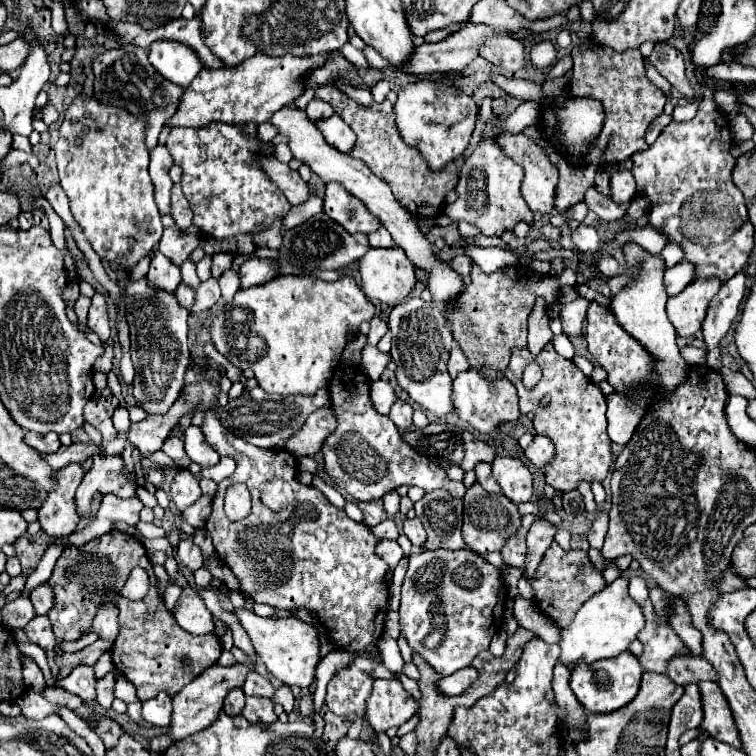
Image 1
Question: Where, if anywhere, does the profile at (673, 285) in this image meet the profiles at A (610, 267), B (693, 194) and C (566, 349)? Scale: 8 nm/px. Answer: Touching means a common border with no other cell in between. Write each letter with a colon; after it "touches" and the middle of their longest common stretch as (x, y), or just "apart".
A: apart
B: touches (693, 264)
C: apart

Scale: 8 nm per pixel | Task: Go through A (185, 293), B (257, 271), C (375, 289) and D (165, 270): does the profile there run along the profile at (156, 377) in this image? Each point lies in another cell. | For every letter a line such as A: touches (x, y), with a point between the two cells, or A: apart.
A: touches (179, 302)
B: apart
C: apart
D: touches (158, 288)

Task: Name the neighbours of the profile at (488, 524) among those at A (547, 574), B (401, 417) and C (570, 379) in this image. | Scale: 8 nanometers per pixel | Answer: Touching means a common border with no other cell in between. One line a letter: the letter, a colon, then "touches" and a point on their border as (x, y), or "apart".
A: apart
B: apart
C: apart

